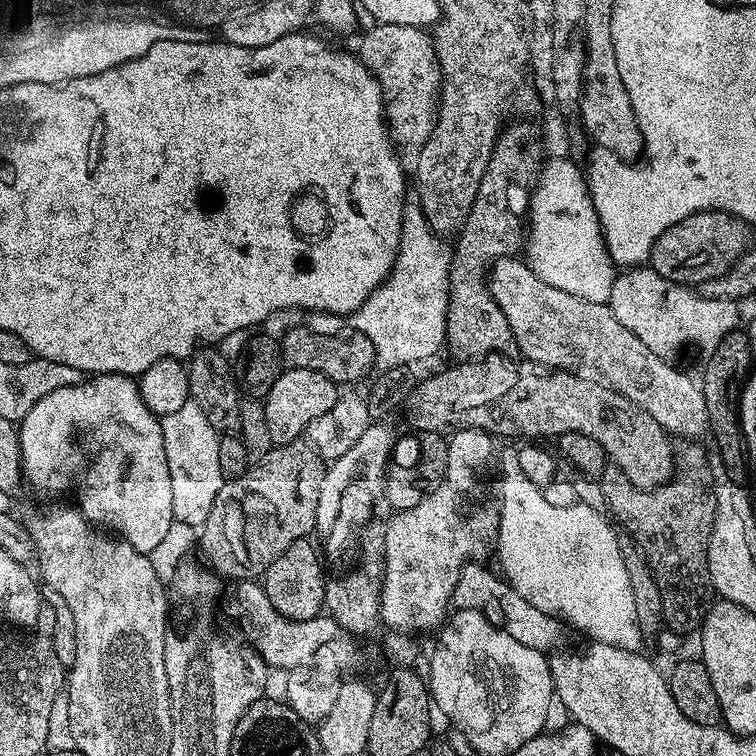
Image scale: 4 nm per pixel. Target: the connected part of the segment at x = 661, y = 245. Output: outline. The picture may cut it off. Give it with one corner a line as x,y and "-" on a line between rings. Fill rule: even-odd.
731,211
695,212
682,218
682,222
670,226
654,242
650,267
662,278
675,284
688,286
705,284
707,280
725,276
735,266
738,258
744,255
753,243
751,231
753,232
753,229

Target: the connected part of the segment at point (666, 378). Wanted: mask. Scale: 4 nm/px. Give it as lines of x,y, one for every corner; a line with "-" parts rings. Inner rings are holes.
502,256
493,259
492,266
488,270
488,289
494,298
494,302
498,302
498,310
502,310
502,314
506,314
506,322
510,322
510,330
515,347
520,348
519,355
526,360
533,360
536,364
545,364
547,368
563,368
565,370
583,370
588,374
595,374
603,383
615,392
621,392
631,404
637,404
646,414
650,414
650,418
654,418
654,422
658,422
658,426
662,426
664,431
671,434
673,437
685,436
683,439
688,442
699,441
700,435
705,435
708,432
708,415
706,414
706,398
700,397
700,393
693,387
691,378
687,371
674,368
672,363
667,359
656,356
642,344
635,334
631,333
626,326
622,326
618,319
611,312
608,304
599,304
598,302
586,302
586,298
574,298
574,294
566,294
566,290
554,290
554,286
550,286
546,282
542,282
542,278
538,278
538,274
534,274
532,269
528,267
523,259
513,256

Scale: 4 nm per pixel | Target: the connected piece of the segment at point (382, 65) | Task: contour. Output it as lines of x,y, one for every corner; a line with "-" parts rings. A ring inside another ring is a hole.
377,23
360,40
358,55
360,61
374,74
384,99
384,118
388,126
388,135
397,145
405,144
412,150
418,150
430,138
432,127
436,124
436,110
440,94
440,64
436,60
436,46
431,35
425,29
405,24

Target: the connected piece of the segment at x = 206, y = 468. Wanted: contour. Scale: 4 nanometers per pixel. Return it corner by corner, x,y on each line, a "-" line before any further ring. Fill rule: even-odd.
190,398
179,410
161,417
160,421
170,471
173,519
179,525
199,528
204,524
224,481
219,460
220,434
216,428
210,426
206,414

